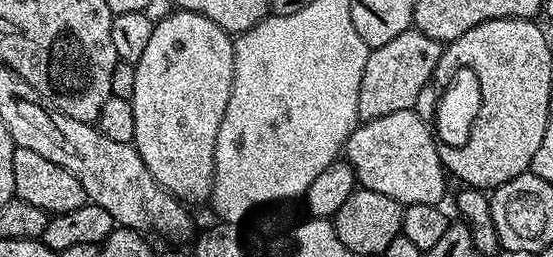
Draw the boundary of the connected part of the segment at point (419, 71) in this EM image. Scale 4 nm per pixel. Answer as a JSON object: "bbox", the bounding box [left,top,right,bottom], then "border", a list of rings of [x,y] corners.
{"bbox":[359,29,443,120],"border":[[[416,29],[400,33],[400,37],[392,37],[388,45],[373,48],[364,65],[364,77],[360,77],[359,120],[388,117],[388,113],[413,111],[420,89],[435,78],[434,70],[442,59],[442,51],[443,44]]]}

